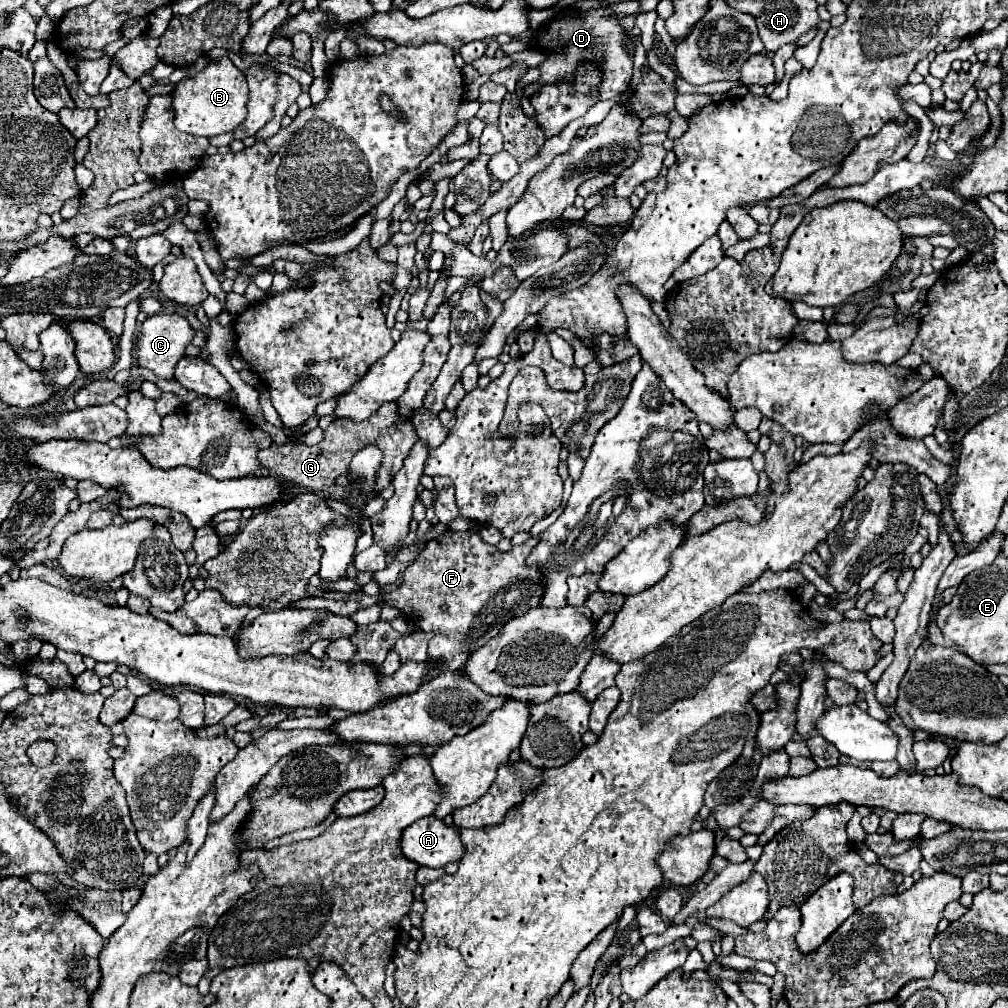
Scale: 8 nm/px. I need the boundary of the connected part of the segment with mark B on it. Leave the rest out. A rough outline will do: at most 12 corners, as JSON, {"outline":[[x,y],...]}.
{"outline":[[220,56],[172,90],[174,126],[194,136],[232,132],[248,84]]}

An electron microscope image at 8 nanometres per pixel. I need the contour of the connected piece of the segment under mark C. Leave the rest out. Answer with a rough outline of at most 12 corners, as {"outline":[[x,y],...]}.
{"outline":[[174,312],[150,316],[138,362],[168,378],[196,330]]}

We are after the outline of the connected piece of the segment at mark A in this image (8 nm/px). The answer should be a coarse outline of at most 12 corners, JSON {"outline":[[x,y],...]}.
{"outline":[[434,816],[402,832],[402,852],[442,868],[464,850],[460,830]]}

